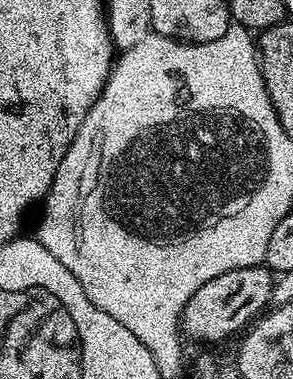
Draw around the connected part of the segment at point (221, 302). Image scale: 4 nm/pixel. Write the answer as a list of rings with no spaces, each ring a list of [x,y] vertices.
[[[264,266],[225,270],[223,274],[219,274],[219,278],[211,278],[211,282],[199,286],[199,290],[191,294],[183,308],[180,331],[193,340],[225,340],[228,336],[236,337],[242,330],[248,329],[270,305],[274,279],[274,273]]]

